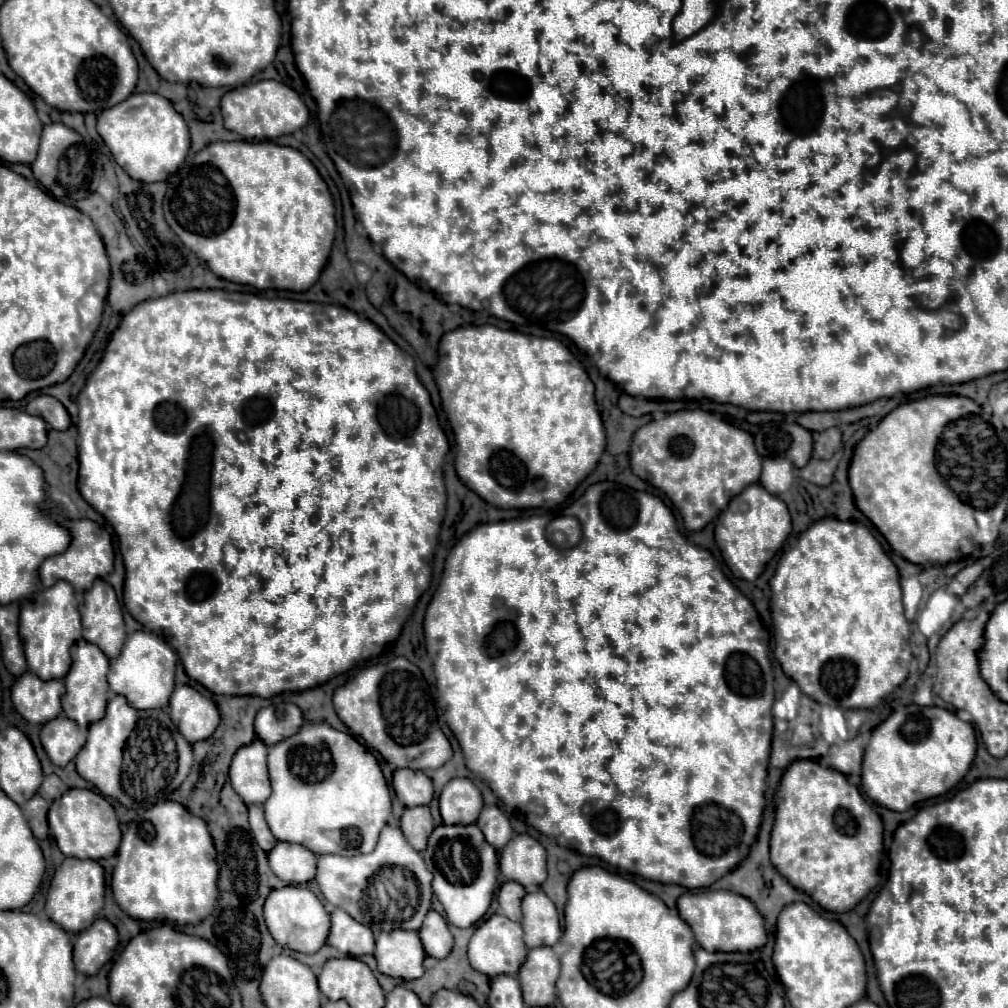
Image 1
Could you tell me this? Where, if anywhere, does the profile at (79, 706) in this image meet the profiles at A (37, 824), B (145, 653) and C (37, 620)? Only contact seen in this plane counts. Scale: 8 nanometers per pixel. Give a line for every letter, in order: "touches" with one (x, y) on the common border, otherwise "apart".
A: apart
B: touches (106, 677)
C: touches (70, 652)

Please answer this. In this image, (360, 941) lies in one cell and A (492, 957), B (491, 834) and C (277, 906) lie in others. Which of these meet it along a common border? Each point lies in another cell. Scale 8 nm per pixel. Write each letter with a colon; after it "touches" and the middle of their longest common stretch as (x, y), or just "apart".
A: apart
B: apart
C: touches (330, 926)

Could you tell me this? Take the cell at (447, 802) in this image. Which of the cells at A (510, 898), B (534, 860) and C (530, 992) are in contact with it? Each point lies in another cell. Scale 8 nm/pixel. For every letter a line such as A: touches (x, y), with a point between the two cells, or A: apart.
A: apart
B: apart
C: apart

